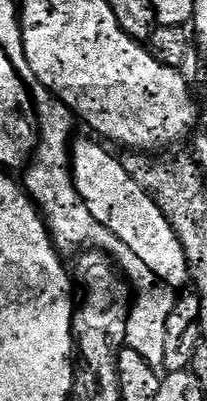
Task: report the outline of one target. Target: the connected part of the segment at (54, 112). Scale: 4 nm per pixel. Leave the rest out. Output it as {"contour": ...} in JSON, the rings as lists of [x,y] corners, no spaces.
{"contour":[[[41,84],[34,86],[33,101],[37,106],[37,144],[22,174],[24,177],[21,177],[21,184],[27,196],[34,201],[36,209],[43,214],[47,230],[51,232],[51,240],[60,254],[74,254],[90,248],[102,249],[119,266],[133,290],[126,348],[137,351],[137,355],[143,356],[145,363],[154,367],[162,366],[165,359],[165,323],[169,323],[169,315],[173,315],[176,294],[165,291],[165,286],[157,279],[157,275],[153,275],[153,271],[149,271],[149,267],[145,267],[145,263],[141,263],[141,259],[137,259],[137,255],[133,255],[133,251],[129,251],[129,247],[125,247],[121,239],[117,239],[105,227],[101,227],[101,223],[97,223],[93,215],[89,215],[89,207],[85,207],[75,180],[71,177],[71,128],[77,125],[71,110]]]}

